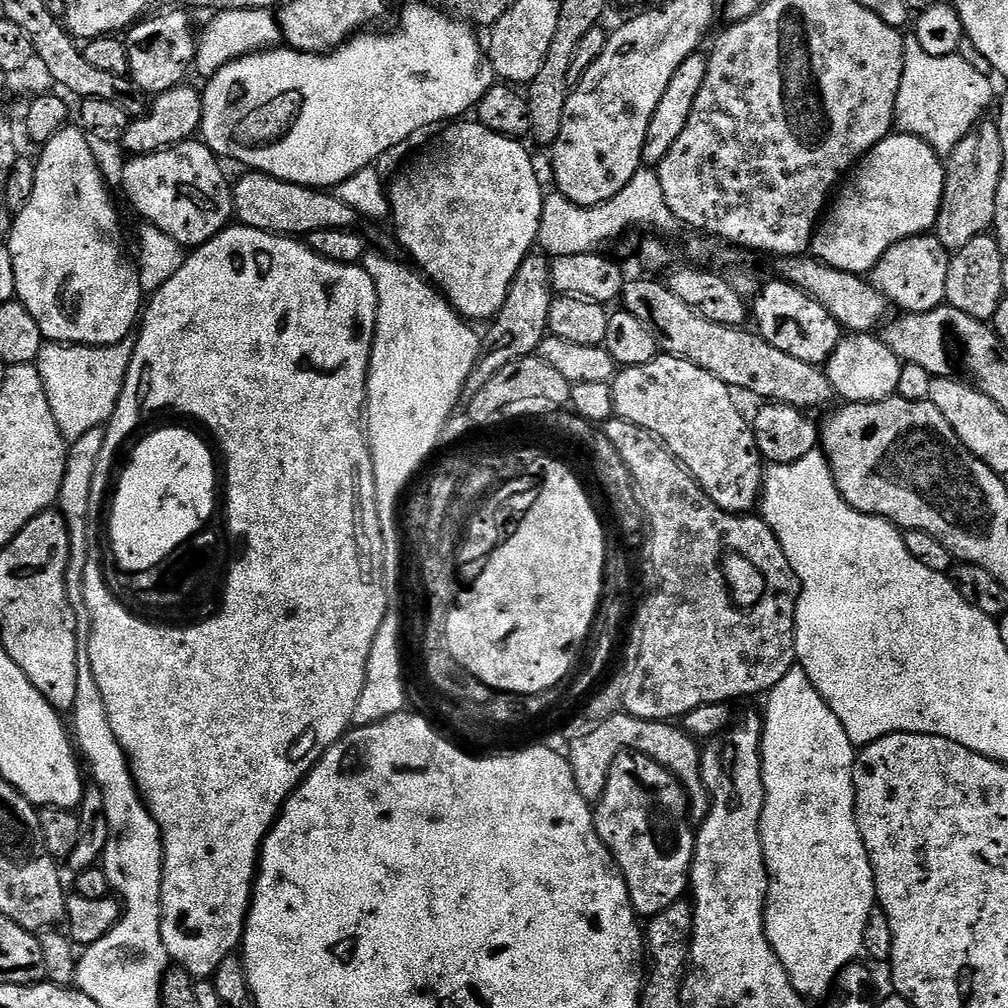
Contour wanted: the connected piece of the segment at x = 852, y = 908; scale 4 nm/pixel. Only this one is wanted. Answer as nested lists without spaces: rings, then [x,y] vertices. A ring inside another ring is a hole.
[[[793,667],[791,672],[767,693],[768,705],[762,711],[762,735],[760,737],[760,761],[762,762],[762,782],[764,783],[764,809],[760,819],[760,837],[764,847],[764,861],[768,867],[768,904],[764,908],[764,929],[766,938],[778,954],[778,962],[786,970],[794,990],[809,1001],[815,1002],[827,994],[837,983],[838,977],[849,965],[857,963],[864,956],[864,931],[872,909],[877,907],[876,879],[872,863],[868,857],[866,846],[862,842],[862,834],[856,821],[856,791],[854,790],[854,766],[856,765],[857,749],[846,738],[846,730],[842,730],[842,722],[838,722],[838,714],[830,710],[830,706],[814,690],[810,678],[806,678],[803,668]]]

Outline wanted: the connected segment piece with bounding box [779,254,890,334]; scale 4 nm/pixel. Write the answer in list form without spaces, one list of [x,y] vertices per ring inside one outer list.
[[[811,254],[790,256],[779,261],[779,275],[795,288],[801,288],[814,302],[829,312],[830,318],[840,324],[845,333],[875,333],[889,319],[890,305],[885,296],[872,284],[871,279],[855,276],[846,270],[834,270]]]

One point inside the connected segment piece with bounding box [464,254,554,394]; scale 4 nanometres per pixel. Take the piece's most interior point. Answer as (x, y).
(518, 329)

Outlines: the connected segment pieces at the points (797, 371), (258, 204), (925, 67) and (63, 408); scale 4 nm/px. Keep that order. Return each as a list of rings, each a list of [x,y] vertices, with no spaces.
[[[629,279],[624,286],[622,308],[634,314],[634,318],[654,334],[661,353],[680,356],[694,362],[694,366],[702,366],[702,370],[714,374],[733,390],[745,388],[761,396],[761,401],[789,404],[801,410],[824,408],[834,400],[828,373],[823,367],[790,358],[790,354],[782,354],[782,350],[774,350],[774,346],[755,331],[744,332],[743,327],[731,328],[710,322],[710,318],[702,318],[702,314],[675,296],[667,283]]]
[[[248,170],[240,181],[232,184],[232,210],[243,227],[273,232],[275,236],[306,238],[318,230],[352,230],[357,227],[356,211],[331,191],[307,188]]]
[[[915,35],[904,36],[904,69],[902,70],[902,86],[898,90],[898,102],[896,103],[895,127],[903,135],[922,138],[935,152],[950,154],[970,134],[977,124],[981,123],[984,111],[993,107],[992,84],[971,64],[963,60],[963,55],[935,56],[926,54],[922,46],[918,46]]]
[[[130,335],[122,342],[112,344],[108,348],[91,348],[85,344],[53,344],[45,343],[35,358],[35,366],[42,378],[42,386],[46,390],[46,398],[50,402],[50,410],[54,414],[54,422],[58,422],[58,430],[65,441],[71,442],[82,438],[95,428],[104,428],[108,419],[118,406],[118,398],[124,394],[124,379],[130,370],[130,362],[134,358],[136,336]]]

